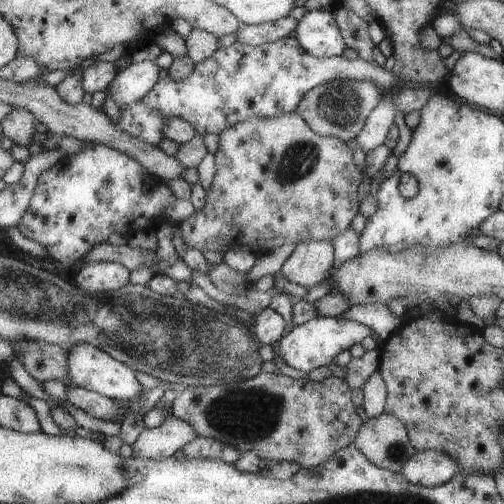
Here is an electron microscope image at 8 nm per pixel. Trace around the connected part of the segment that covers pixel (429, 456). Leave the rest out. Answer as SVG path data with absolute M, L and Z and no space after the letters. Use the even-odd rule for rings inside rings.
M424 450L418 451L399 474L412 484L433 487L448 482L458 472L456 462L442 450Z

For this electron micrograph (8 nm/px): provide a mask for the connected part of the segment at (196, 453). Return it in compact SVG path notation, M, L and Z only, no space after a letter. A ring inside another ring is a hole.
M197 436L192 442L188 442L182 448L182 452L186 459L214 459L225 461L226 464L236 464L242 455L238 452L238 448L232 448L230 444L202 436Z

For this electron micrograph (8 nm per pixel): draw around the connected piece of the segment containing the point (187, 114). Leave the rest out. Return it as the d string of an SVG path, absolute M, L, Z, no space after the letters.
M284 37L258 46L235 41L228 47L219 46L184 80L174 80L169 75L159 78L146 96L122 110L120 120L114 124L130 136L157 147L165 138L166 124L174 118L186 120L198 135L219 135L242 120L277 117L292 112L300 106L306 92L336 79L370 80L387 92L397 89L397 84L400 84L400 78L393 71L388 72L376 61L366 62L358 57L348 60L341 55L315 57L308 54L296 38Z

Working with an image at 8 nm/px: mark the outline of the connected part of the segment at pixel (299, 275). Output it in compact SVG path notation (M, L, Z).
M312 240L298 243L279 272L286 280L309 290L329 276L334 263L333 240Z

